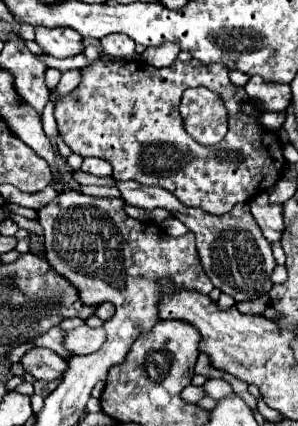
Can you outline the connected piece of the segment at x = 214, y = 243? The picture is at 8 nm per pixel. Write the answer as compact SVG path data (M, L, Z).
M116 181L118 191L122 193L124 201L132 207L140 209L156 209L164 207L174 213L194 235L196 235L196 247L198 255L202 261L202 267L214 287L218 287L222 293L230 295L236 303L242 301L252 301L272 289L270 275L276 267L276 259L272 255L272 247L268 239L262 235L256 219L250 213L248 203L244 205L234 205L232 211L224 215L212 215L204 213L202 209L192 209L182 205L170 191L164 191L162 187L146 187L140 185L138 181Z

